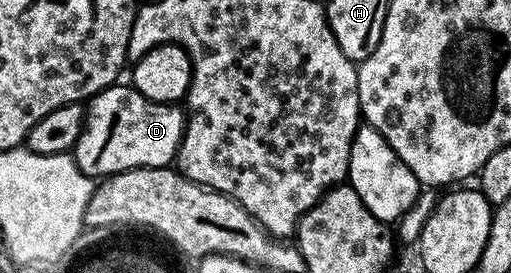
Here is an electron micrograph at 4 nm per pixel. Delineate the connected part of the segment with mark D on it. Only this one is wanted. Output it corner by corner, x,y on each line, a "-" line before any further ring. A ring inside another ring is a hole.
122,83
111,84
85,105
82,133
72,149
76,166
85,176
105,178
133,168
164,168
175,163
186,129
185,111
177,103
158,104
144,98
129,83

